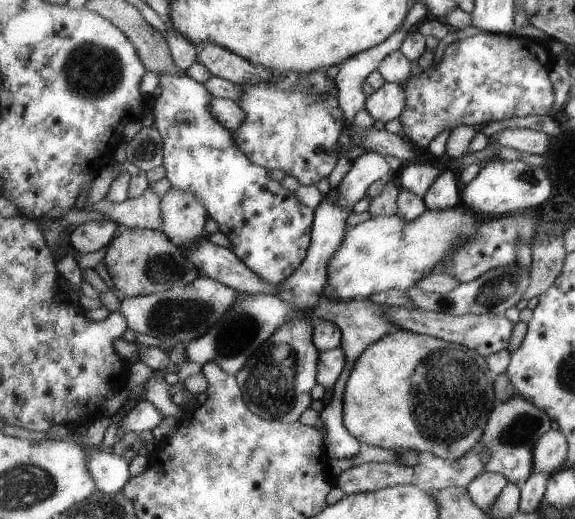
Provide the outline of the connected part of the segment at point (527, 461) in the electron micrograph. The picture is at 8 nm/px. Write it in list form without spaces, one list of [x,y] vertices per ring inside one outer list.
[[[521,394],[514,396],[510,401],[501,402],[499,407],[492,412],[482,439],[493,451],[487,471],[503,473],[509,477],[510,482],[518,482],[520,485],[526,483],[535,471],[534,452],[537,443],[541,437],[552,431],[554,427],[552,420],[551,415],[545,409]]]

